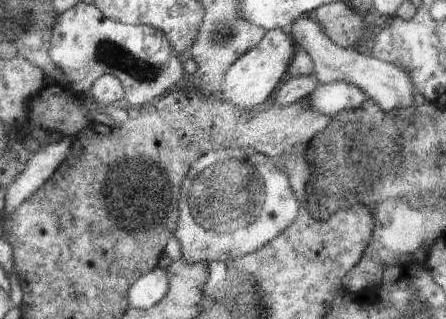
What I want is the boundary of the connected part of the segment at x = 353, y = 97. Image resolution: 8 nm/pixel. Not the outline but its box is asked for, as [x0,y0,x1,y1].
[310,82,366,116]

